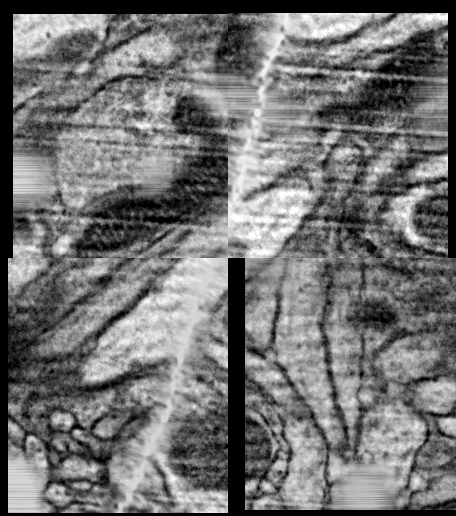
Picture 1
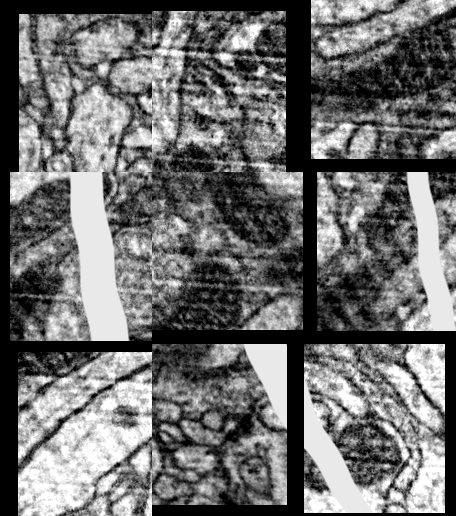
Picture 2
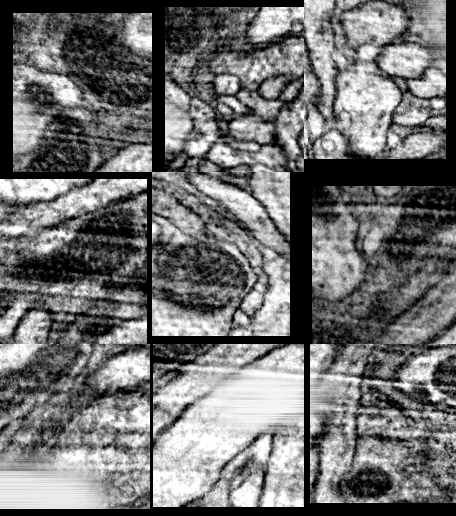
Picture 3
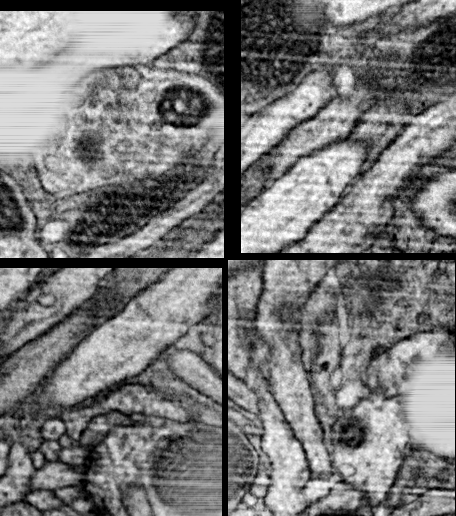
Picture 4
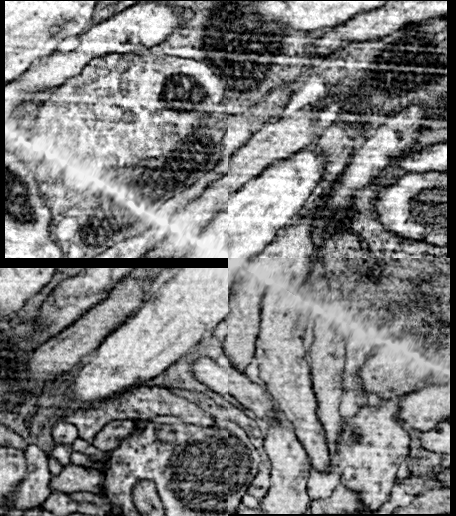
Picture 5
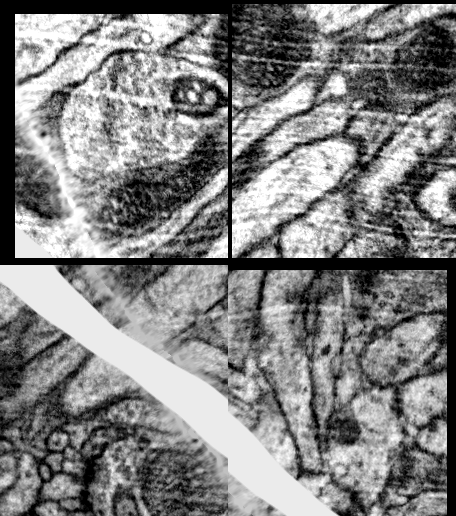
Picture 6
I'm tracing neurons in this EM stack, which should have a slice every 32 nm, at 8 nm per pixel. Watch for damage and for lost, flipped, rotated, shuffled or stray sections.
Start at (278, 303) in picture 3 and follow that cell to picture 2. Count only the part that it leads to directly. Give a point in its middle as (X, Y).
(433, 501)

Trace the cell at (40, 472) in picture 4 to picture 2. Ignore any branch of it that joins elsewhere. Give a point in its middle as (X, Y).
(205, 460)

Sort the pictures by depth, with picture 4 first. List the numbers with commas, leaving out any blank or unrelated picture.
4, 6, 5, 1, 3, 2

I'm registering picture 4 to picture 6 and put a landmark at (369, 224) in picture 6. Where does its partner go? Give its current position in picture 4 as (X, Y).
(365, 240)

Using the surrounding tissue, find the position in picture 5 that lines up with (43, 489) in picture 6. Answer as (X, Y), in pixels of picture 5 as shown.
(51, 481)

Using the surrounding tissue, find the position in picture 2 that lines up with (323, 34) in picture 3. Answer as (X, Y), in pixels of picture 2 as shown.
(59, 56)

